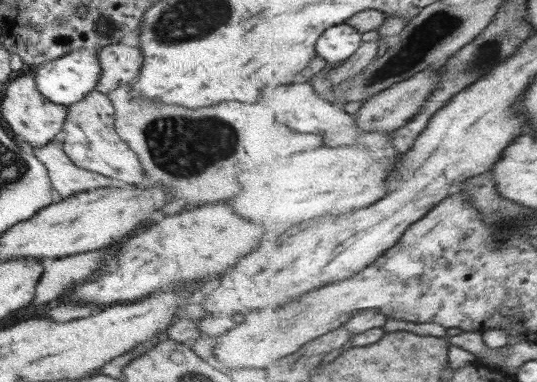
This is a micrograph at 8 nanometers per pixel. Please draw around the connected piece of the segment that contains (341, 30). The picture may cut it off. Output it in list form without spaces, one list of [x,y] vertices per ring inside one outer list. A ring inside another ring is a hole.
[[[346,22],[331,27],[319,39],[318,54],[331,65],[351,59],[363,44],[363,33]]]

